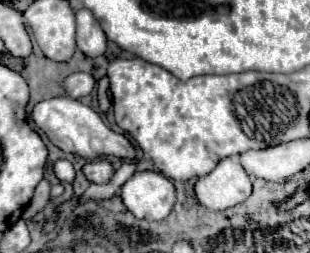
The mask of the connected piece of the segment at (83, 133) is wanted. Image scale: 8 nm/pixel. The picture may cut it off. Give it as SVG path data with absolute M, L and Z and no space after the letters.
M66 95L44 99L44 101L36 103L32 113L28 113L28 121L34 123L38 129L42 129L48 135L48 139L56 147L60 147L64 153L78 153L90 161L100 155L116 155L116 157L128 159L128 161L134 159L134 149L124 135L118 135L110 127L106 127L104 121L100 119L100 115L92 107L88 107L76 99L70 99Z

